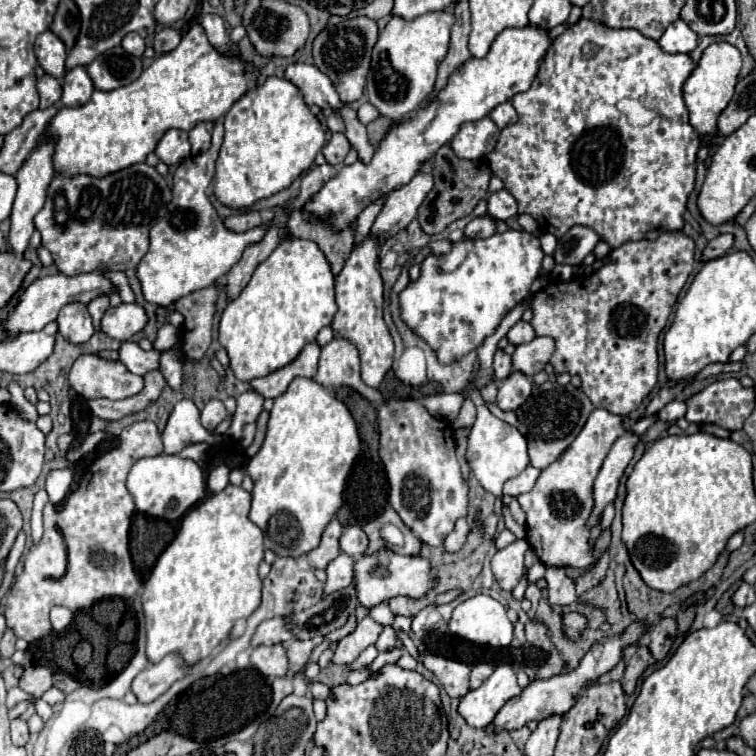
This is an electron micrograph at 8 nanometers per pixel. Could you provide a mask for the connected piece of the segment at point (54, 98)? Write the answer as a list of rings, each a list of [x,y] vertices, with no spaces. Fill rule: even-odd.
[[[44,75],[38,79],[38,93],[40,93],[40,109],[46,109],[60,101],[62,97],[62,85],[56,77]]]

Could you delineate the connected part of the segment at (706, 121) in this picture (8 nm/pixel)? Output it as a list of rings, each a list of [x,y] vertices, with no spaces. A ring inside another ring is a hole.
[[[714,41],[704,49],[700,61],[696,63],[694,71],[684,83],[684,101],[690,111],[690,125],[700,135],[716,133],[716,119],[734,95],[734,87],[736,87],[740,69],[742,69],[742,55],[728,41]]]

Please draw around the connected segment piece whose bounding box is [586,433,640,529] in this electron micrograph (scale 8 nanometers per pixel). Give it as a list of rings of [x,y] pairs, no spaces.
[[[626,433],[624,437],[620,437],[612,445],[608,457],[604,459],[604,465],[602,465],[602,469],[600,469],[596,481],[594,481],[594,507],[592,507],[592,513],[586,521],[588,529],[594,529],[598,525],[604,507],[614,501],[620,477],[622,477],[626,465],[630,463],[630,459],[634,455],[632,451],[634,451],[634,445],[638,443],[638,439],[640,437]]]

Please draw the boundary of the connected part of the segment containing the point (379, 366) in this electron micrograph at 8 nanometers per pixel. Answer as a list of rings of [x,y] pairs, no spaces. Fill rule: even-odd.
[[[368,233],[364,241],[352,249],[342,271],[336,275],[338,313],[334,315],[332,321],[332,329],[358,347],[362,361],[362,381],[372,389],[378,389],[378,385],[382,383],[386,371],[392,367],[392,355],[394,355],[392,335],[384,323],[384,289],[382,289],[382,277],[376,269],[378,247],[380,241]]]

